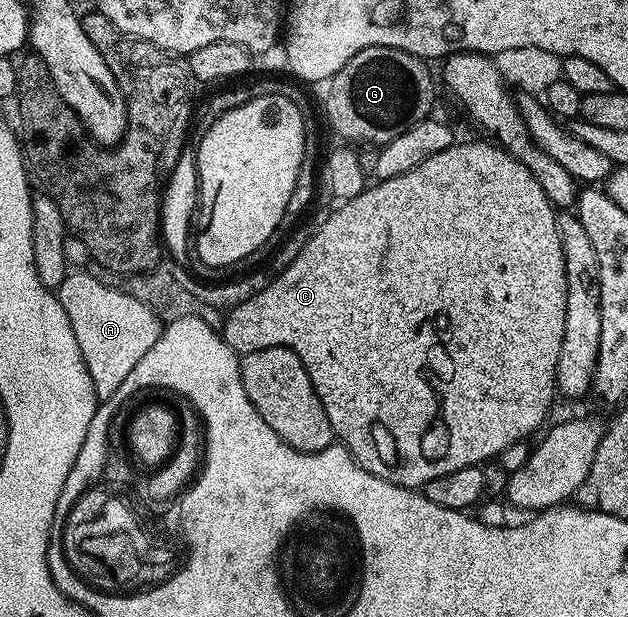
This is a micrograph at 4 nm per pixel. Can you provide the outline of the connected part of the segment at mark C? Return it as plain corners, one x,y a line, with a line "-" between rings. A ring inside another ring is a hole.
458,140
451,147
439,151
439,155
431,155
431,159
427,159
419,167
415,167
403,175
395,175
395,179
387,179
386,181
377,181
370,184
362,193
355,195
350,201
340,202
336,208
337,210
333,214
330,212
326,216
325,222
319,227
319,231
315,231
315,235
311,235
311,239
307,239
303,251
299,251
299,255
295,255
295,259
291,264
280,270
276,274
277,277
274,276
269,284
261,288
259,292
251,295
251,299
236,305
228,316
224,318
223,336
225,342
238,355
259,351
260,348
275,347
276,345
290,348
302,360
303,367
306,368
307,375
310,376
311,383
314,385
314,389
327,411
331,427
334,434
339,438
340,444
344,445
353,454
355,460
368,473
384,481
390,481
393,485
401,485
405,489
424,487
431,479
439,479
439,475
447,475
451,471
459,471
459,467
492,462
494,459
500,458
501,453
507,447
511,447
511,443
529,439
529,436
544,423
545,416
548,415
549,408
553,405
553,397
555,398
557,387
559,351
563,347
563,327
567,319
567,275
565,273
565,264
563,263
563,247
557,230
559,213
547,199
547,195
543,195
543,187
539,187
533,172
523,163
519,163
519,159
512,157
508,149
496,143
488,145
485,141

